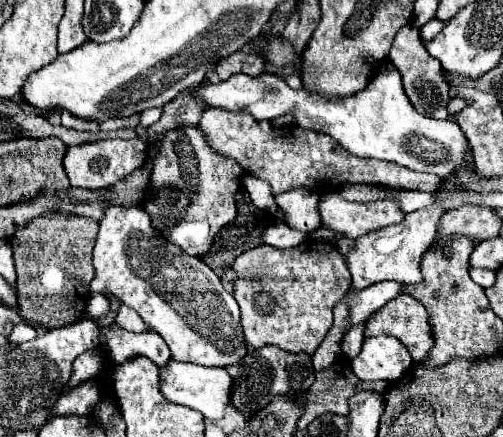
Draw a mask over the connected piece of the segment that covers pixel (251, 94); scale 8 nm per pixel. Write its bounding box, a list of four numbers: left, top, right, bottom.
[196,62,468,178]

